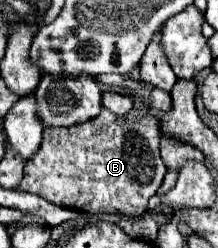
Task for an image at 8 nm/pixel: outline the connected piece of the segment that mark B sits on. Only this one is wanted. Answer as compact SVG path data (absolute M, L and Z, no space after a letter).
M106 108L98 118L70 128L44 128L40 150L24 166L24 178L18 190L38 194L48 202L74 208L86 214L126 214L142 216L148 200L158 192L166 166L160 158L160 126L156 116L144 110L132 110L124 116L110 114Z

